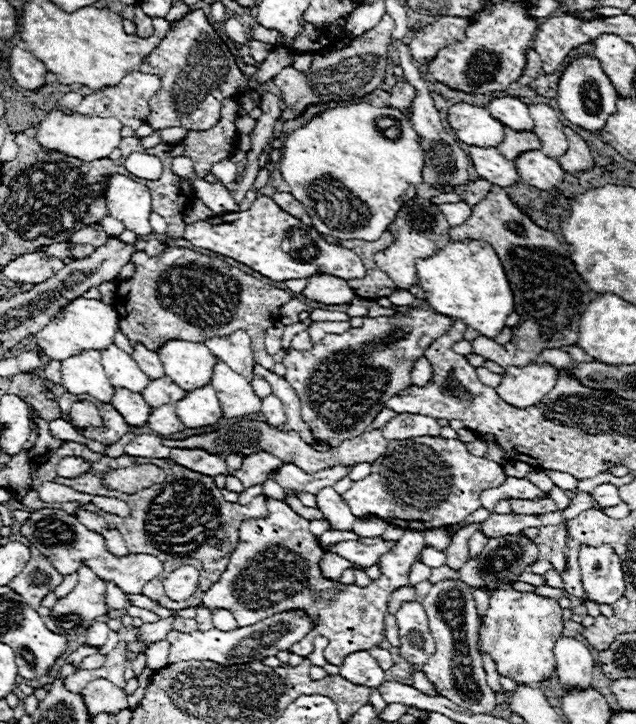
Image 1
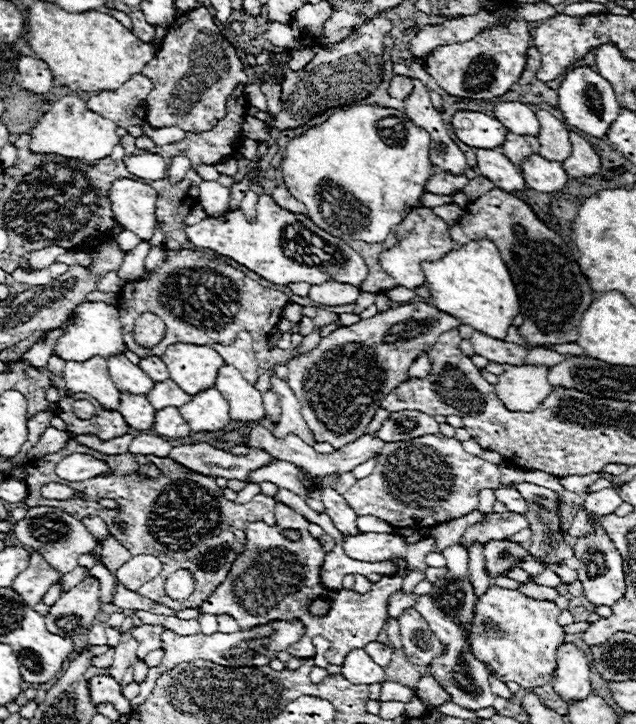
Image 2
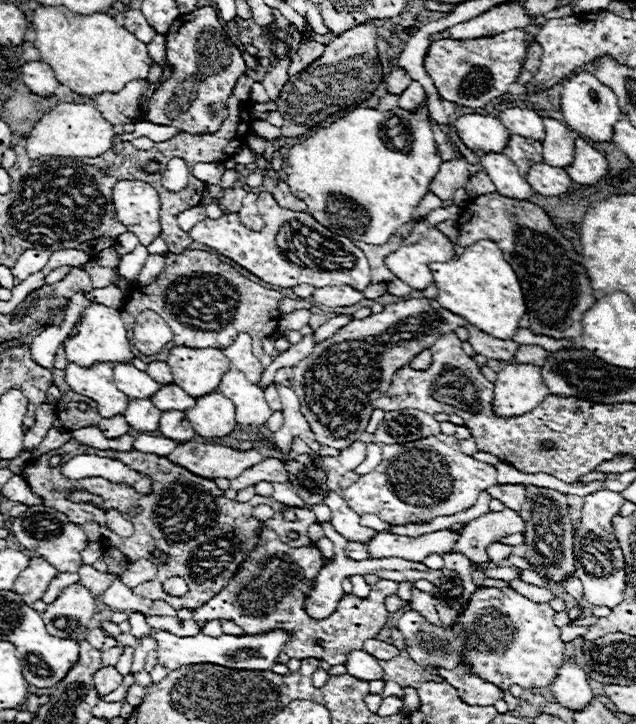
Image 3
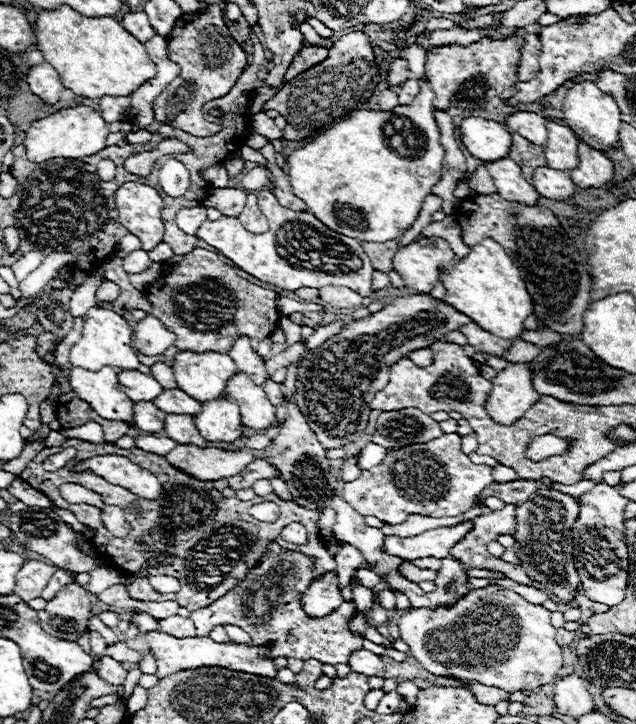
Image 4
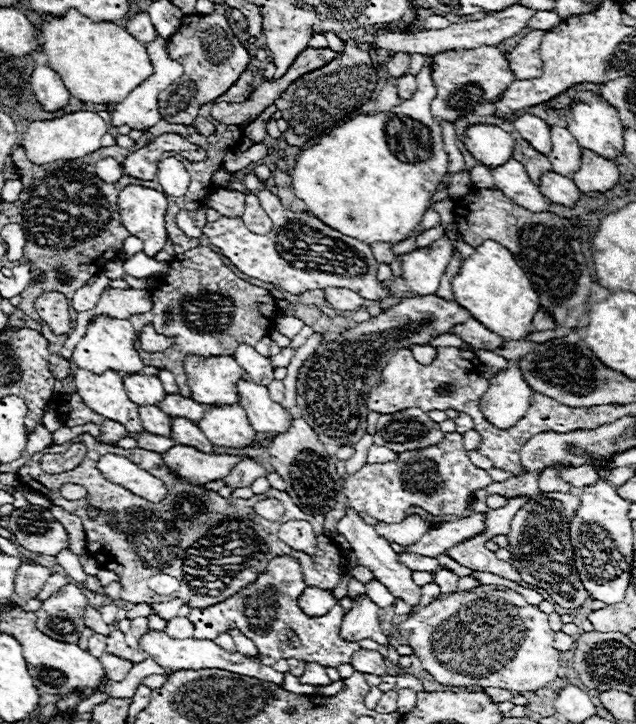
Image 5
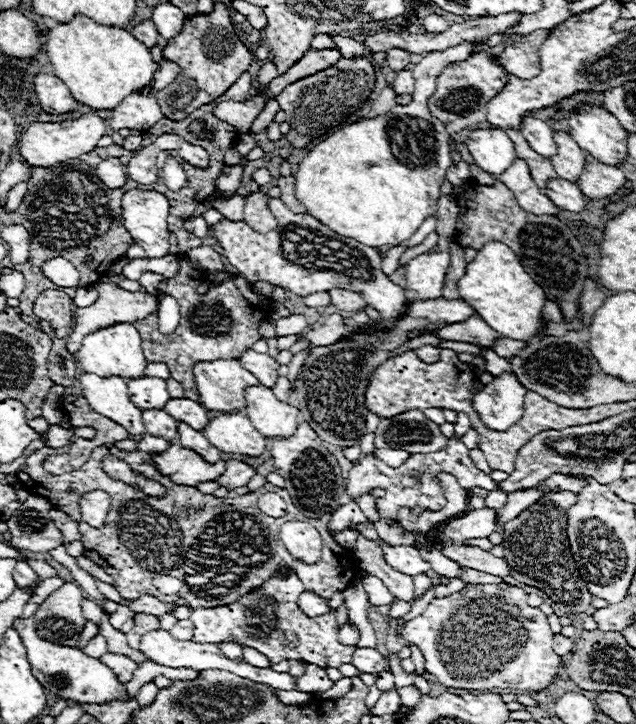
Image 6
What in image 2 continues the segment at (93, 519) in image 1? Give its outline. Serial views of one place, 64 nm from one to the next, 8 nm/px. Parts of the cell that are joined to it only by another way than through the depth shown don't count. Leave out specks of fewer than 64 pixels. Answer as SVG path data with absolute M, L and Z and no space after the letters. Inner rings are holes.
M98 516L82 518L82 524L84 524L84 526L86 526L98 540L104 540L106 534L108 534L108 526L106 526L106 522L104 522L102 518L98 518Z

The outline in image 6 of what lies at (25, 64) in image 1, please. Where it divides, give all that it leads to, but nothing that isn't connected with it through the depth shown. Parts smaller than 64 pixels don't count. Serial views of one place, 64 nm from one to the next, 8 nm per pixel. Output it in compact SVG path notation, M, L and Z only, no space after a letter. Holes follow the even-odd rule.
M46 72L36 74L34 90L36 90L38 102L50 114L64 114L64 112L74 110L74 106L76 106L76 100L72 98L70 90L54 74L46 74Z

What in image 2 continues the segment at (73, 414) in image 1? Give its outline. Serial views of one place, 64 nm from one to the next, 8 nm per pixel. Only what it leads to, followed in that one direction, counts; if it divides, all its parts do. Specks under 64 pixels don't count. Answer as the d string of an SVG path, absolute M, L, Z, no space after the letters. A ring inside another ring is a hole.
M77 400L73 412L77 417L84 420L90 420L92 416L96 416L96 408L88 400Z

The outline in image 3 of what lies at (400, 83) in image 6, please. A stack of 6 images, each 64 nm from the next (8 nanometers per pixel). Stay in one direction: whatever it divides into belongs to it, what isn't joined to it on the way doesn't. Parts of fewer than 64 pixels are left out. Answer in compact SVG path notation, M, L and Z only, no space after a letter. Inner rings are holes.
M412 82L402 94L400 94L400 108L404 110L416 110L424 100L424 88L418 82Z

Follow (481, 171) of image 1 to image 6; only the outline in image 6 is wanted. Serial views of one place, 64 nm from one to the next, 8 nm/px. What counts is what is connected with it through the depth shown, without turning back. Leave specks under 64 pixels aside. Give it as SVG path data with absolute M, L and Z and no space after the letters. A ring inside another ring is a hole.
M522 159L514 160L510 168L506 168L502 174L494 176L498 182L506 184L506 188L514 194L518 206L530 214L550 214L556 216L558 208L546 198L540 188L534 184L530 176L530 168Z

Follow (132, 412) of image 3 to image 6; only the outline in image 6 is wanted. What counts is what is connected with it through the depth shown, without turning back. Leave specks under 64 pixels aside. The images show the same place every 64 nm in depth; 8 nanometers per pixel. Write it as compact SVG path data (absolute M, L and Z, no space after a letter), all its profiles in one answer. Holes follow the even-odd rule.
M142 410L142 422L146 426L146 434L166 438L168 442L176 442L178 432L176 432L176 420L168 416L164 410Z

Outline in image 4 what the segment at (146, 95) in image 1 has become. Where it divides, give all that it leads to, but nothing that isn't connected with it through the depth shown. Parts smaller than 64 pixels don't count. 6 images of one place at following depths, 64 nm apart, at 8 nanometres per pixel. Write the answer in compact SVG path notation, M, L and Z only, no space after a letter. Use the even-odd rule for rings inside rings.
M128 94L128 96L102 96L98 100L98 106L100 106L104 120L108 124L120 122L122 114L130 108L130 98L132 98L132 94Z

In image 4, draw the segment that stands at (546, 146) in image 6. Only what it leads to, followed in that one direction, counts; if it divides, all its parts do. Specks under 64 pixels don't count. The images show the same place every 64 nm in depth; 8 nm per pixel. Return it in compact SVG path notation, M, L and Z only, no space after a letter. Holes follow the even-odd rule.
M514 112L506 118L506 126L512 132L518 132L522 138L530 140L532 144L546 146L546 118L534 114L534 112Z

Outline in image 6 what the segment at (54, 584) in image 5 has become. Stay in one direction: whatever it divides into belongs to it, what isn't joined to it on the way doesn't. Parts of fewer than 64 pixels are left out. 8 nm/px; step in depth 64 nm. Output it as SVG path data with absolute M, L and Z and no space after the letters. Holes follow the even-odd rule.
M52 576L52 578L46 578L40 586L38 586L38 590L32 594L30 601L36 604L42 604L54 590L58 590L60 586L64 586L64 580L62 578L58 578L58 576Z

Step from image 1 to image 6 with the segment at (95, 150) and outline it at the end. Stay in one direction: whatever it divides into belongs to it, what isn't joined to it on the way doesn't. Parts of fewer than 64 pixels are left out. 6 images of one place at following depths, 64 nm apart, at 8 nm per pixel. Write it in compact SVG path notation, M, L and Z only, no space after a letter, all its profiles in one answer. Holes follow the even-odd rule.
M84 114L76 120L64 120L64 122L34 122L28 128L28 132L20 136L16 148L28 164L46 168L46 166L66 162L70 158L78 158L82 154L92 152L104 134L106 134L104 120L94 114Z

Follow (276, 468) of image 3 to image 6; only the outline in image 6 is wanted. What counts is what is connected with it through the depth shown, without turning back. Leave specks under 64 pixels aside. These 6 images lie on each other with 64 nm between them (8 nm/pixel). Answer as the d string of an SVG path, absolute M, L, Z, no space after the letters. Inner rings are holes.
M230 460L226 466L228 466L226 474L222 474L222 478L218 478L216 482L230 490L238 488L238 486L246 486L252 480L252 476L258 474L256 468L248 466L246 462L240 462L240 460Z

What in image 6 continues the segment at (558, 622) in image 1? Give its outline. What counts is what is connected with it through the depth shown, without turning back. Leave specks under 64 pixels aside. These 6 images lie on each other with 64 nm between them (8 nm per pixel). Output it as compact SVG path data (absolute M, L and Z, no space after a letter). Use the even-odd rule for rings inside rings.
M470 584L462 592L446 598L434 598L428 608L414 620L406 622L402 636L420 648L424 654L424 670L434 674L436 680L448 688L466 690L494 690L516 688L538 692L552 684L562 658L552 650L552 630L546 614L526 604L526 592L510 584Z

